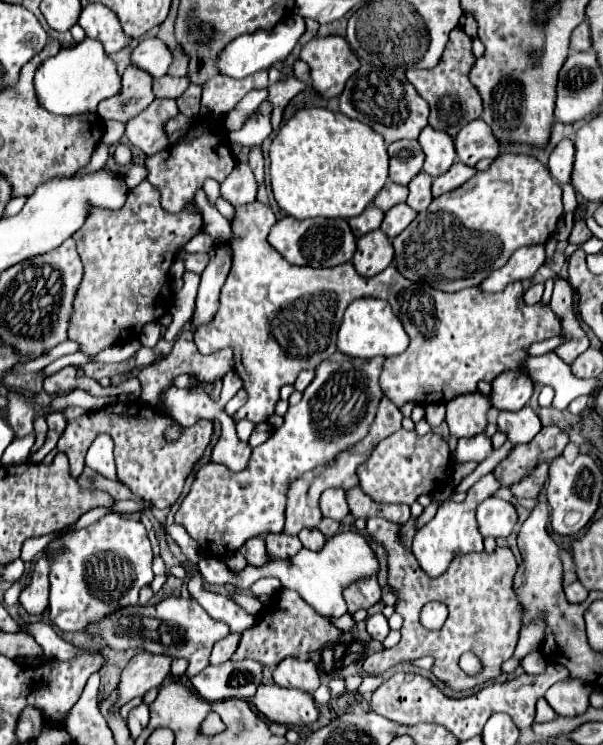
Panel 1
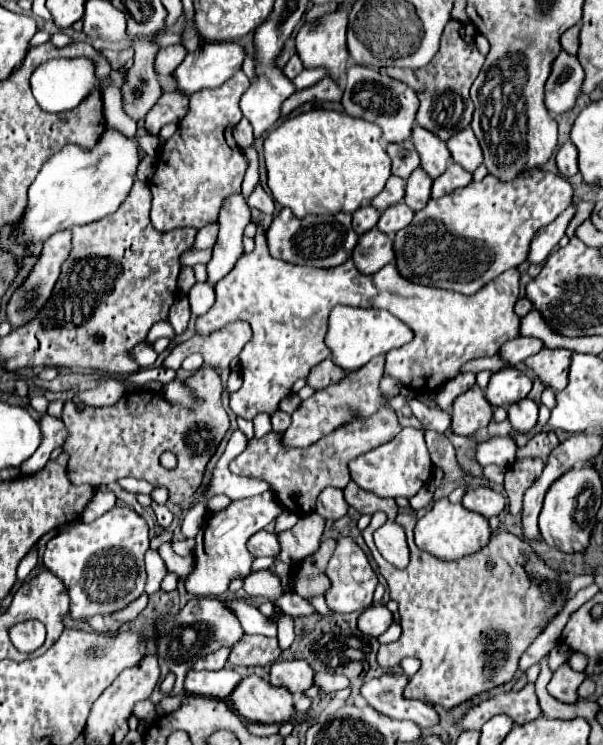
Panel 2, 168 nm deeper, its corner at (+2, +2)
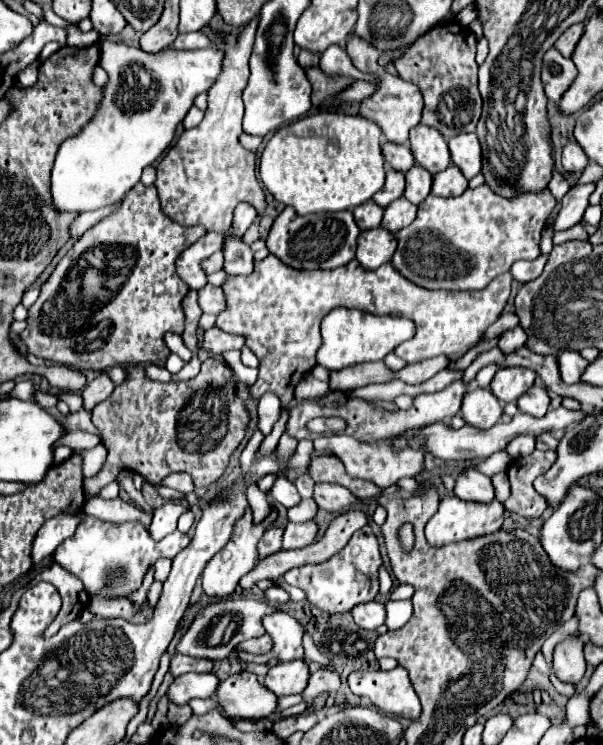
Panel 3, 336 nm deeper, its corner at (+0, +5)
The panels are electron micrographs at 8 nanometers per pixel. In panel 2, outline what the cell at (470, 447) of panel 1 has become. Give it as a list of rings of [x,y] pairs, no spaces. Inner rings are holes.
[[[494,437],[490,441],[478,443],[478,453],[476,459],[480,465],[500,465],[500,467],[510,467],[516,459],[518,445],[510,437]]]

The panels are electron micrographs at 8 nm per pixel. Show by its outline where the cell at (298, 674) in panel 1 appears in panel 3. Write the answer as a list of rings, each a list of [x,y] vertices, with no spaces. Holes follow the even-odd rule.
[[[304,660],[278,662],[266,674],[264,686],[270,688],[276,696],[300,694],[306,688],[308,678],[310,678],[310,672],[308,672],[308,664]]]

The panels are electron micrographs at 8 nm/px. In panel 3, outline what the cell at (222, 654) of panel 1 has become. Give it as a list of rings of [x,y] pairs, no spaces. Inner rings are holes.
[[[176,654],[170,662],[170,672],[174,676],[182,676],[184,672],[210,672],[214,668],[214,662],[208,658],[192,658],[192,656],[180,656]]]

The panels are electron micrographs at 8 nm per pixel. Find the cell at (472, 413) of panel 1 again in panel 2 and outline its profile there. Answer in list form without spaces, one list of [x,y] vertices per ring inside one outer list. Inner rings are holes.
[[[474,385],[454,401],[452,431],[456,435],[474,435],[478,429],[492,421],[492,405],[486,401],[484,391]]]

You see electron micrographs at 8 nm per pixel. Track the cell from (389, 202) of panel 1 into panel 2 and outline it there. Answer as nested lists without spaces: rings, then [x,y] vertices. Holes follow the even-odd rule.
[[[392,175],[392,177],[388,179],[384,191],[378,193],[378,197],[374,197],[374,199],[370,201],[370,205],[376,207],[378,211],[384,211],[384,209],[388,209],[390,205],[400,203],[400,201],[404,199],[404,193],[406,193],[406,181]]]

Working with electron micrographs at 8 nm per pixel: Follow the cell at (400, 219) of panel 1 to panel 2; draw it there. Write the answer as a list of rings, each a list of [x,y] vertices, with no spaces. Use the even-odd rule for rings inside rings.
[[[398,203],[394,207],[388,207],[382,213],[382,217],[380,217],[380,221],[378,221],[376,227],[382,233],[386,233],[386,235],[394,235],[396,231],[408,227],[410,221],[412,221],[412,217],[414,217],[414,211],[410,207],[406,207],[406,203]]]

